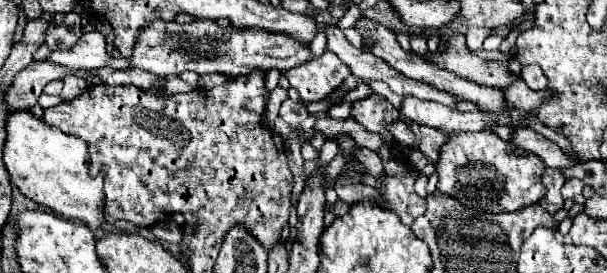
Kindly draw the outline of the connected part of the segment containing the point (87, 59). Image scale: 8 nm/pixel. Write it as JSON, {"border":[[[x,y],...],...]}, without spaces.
{"border":[[[95,29],[83,33],[81,41],[73,49],[65,53],[51,53],[49,59],[59,65],[69,65],[69,69],[99,69],[109,65],[111,55],[107,53],[105,35]]]}

